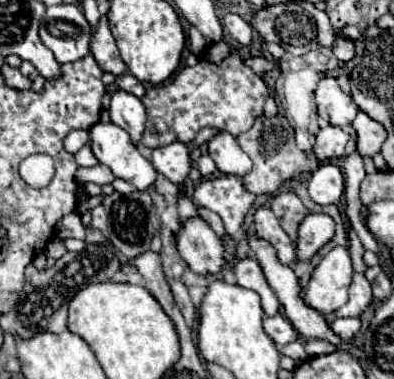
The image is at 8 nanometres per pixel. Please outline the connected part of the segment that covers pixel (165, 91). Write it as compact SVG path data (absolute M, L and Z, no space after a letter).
M226 41L210 43L194 67L182 69L166 85L148 87L148 93L142 97L148 123L140 143L148 149L156 149L172 141L190 143L204 127L228 131L238 137L252 127L256 117L262 115L268 95L270 93L262 77L244 65L236 47Z

